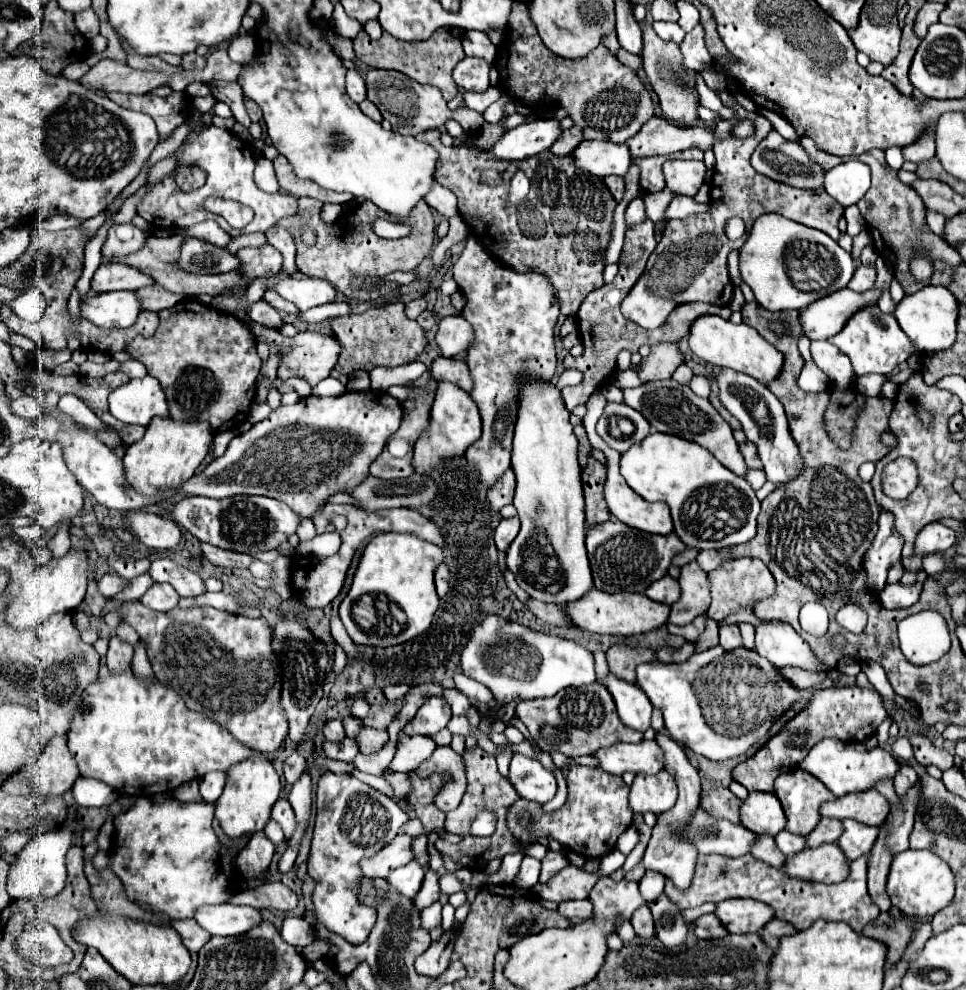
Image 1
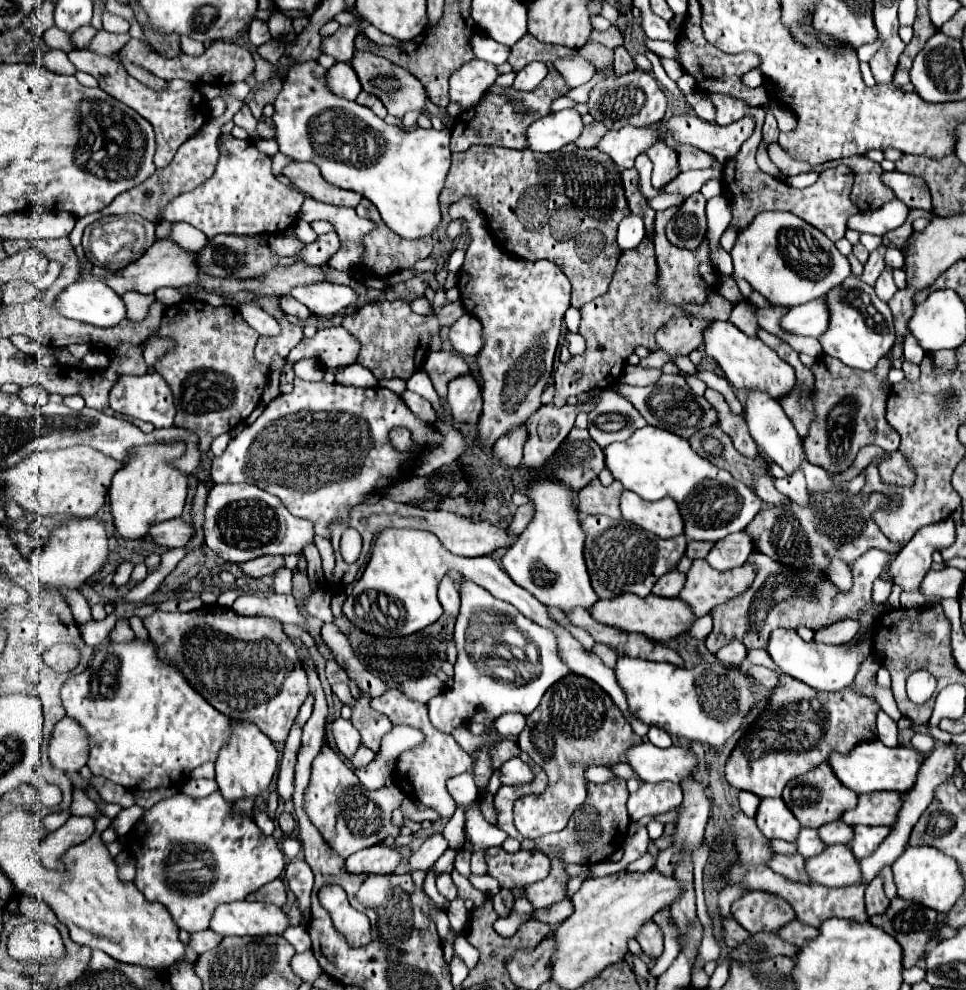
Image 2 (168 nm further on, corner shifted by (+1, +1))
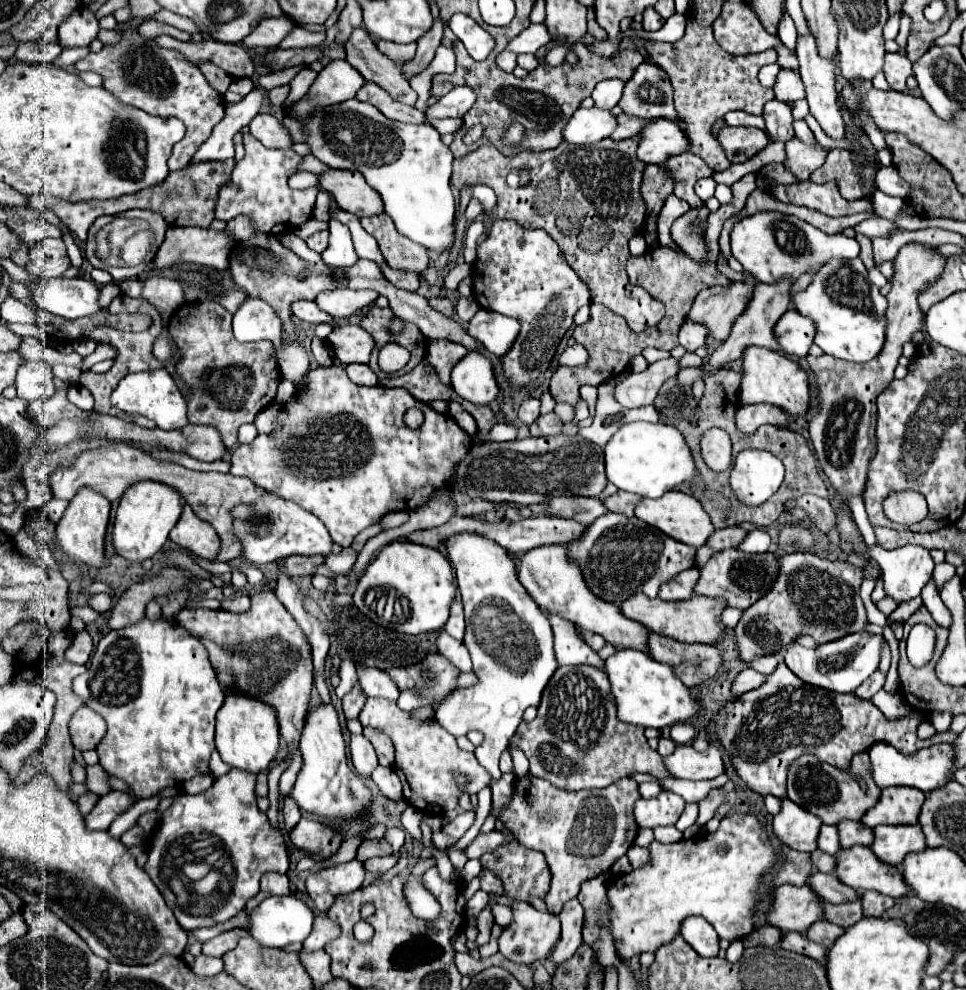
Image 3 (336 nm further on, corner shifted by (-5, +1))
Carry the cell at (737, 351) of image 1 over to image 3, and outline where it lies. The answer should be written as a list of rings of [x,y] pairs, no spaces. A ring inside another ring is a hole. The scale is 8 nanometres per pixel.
[[[746,347],[742,357],[742,383],[740,383],[740,403],[772,403],[782,407],[794,417],[802,417],[808,409],[810,391],[808,391],[808,375],[800,369],[798,363],[788,357],[774,353],[764,347]]]

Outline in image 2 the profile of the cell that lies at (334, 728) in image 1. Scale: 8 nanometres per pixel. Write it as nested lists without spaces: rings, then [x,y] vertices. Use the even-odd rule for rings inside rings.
[[[336,719],[332,723],[332,731],[334,731],[334,737],[336,737],[336,745],[340,749],[340,753],[344,753],[346,759],[352,759],[354,753],[358,751],[360,747],[360,733],[354,729],[354,725],[346,719]]]

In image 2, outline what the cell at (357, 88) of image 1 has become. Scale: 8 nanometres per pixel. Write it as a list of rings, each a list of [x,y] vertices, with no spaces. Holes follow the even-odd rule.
[[[334,63],[328,71],[326,71],[326,87],[344,99],[356,99],[356,95],[362,91],[358,75],[354,73],[354,69],[348,63]]]

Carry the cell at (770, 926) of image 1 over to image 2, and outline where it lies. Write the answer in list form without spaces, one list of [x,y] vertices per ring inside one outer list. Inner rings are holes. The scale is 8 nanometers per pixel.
[[[796,919],[796,921],[788,923],[788,925],[784,925],[784,927],[778,931],[778,935],[780,935],[784,941],[792,943],[792,945],[804,947],[806,941],[812,941],[812,939],[818,937],[818,929],[816,929],[816,927],[810,927],[810,925],[806,925],[806,923],[800,923],[800,921]]]

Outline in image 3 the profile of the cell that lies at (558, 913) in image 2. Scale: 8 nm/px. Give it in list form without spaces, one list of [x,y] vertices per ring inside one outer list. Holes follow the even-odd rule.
[[[514,899],[514,919],[502,931],[502,935],[498,939],[498,945],[500,945],[500,953],[508,961],[532,965],[532,963],[544,959],[552,951],[558,937],[560,937],[560,919],[558,919],[558,915],[552,915],[548,911],[538,911],[532,905],[528,905],[528,903],[524,905],[524,901]]]

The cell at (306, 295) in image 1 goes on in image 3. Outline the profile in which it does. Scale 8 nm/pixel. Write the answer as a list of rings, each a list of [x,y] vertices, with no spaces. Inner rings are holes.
[[[332,289],[332,291],[322,291],[314,299],[320,309],[324,309],[328,315],[334,319],[350,317],[352,313],[360,311],[362,307],[372,305],[378,299],[376,291],[354,291],[354,289]]]

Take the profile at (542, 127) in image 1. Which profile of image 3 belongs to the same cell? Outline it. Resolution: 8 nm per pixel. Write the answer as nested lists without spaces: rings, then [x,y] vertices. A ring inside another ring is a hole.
[[[576,109],[564,127],[564,141],[576,145],[590,145],[600,139],[606,139],[616,127],[616,117],[604,109]]]

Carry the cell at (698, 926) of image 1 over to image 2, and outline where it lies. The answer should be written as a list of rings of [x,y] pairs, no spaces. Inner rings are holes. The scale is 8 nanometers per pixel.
[[[726,919],[724,921],[724,931],[726,931],[724,943],[730,945],[730,947],[736,947],[736,945],[744,943],[750,937],[750,933],[742,925],[738,925],[734,919]]]

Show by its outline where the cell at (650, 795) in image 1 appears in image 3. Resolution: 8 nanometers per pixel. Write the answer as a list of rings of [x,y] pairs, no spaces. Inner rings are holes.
[[[660,791],[658,797],[638,799],[634,805],[634,817],[640,827],[658,827],[658,825],[674,825],[682,815],[686,801],[670,791]]]

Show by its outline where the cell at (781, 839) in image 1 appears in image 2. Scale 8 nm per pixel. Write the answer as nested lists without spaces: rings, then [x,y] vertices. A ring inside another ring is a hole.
[[[810,827],[802,829],[802,833],[798,835],[796,845],[798,845],[798,853],[802,857],[806,857],[806,859],[814,857],[814,855],[818,855],[818,853],[822,853],[826,849],[826,843],[820,839],[818,829],[810,829]]]

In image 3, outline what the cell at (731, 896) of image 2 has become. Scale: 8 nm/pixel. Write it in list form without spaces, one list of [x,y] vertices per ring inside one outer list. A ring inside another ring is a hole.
[[[782,847],[782,855],[784,855],[784,863],[776,871],[772,887],[780,887],[784,883],[798,885],[798,887],[806,885],[808,875],[814,869],[810,863],[810,853],[802,853],[802,851],[794,851],[790,847]]]

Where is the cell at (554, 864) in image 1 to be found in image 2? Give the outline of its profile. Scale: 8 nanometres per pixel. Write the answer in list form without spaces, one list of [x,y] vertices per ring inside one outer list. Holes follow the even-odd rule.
[[[502,847],[486,849],[488,875],[496,877],[504,889],[526,887],[542,881],[550,871],[550,859],[538,851],[516,851],[508,853]]]

